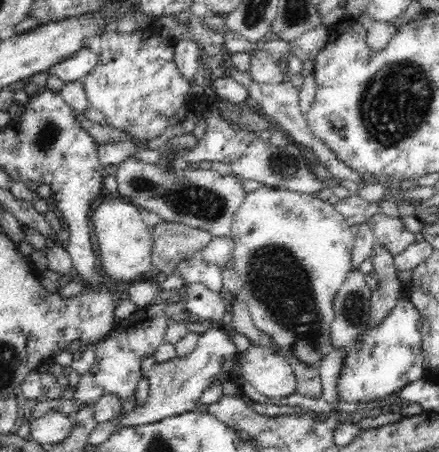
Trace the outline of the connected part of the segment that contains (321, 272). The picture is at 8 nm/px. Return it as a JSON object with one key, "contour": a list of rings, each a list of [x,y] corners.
{"contour":[[[260,185],[258,189],[246,194],[243,205],[238,209],[234,221],[232,221],[232,229],[230,237],[235,241],[233,258],[235,266],[234,271],[240,275],[240,279],[244,282],[242,291],[234,298],[242,301],[252,316],[253,324],[260,332],[265,333],[277,347],[281,347],[285,353],[293,355],[300,363],[306,365],[318,365],[330,351],[332,351],[332,342],[330,342],[330,325],[336,317],[334,312],[334,298],[338,291],[342,288],[344,281],[347,280],[348,273],[351,273],[352,249],[357,239],[357,234],[350,231],[350,226],[344,220],[344,217],[326,201],[322,201],[318,196],[306,193],[297,193],[288,189],[280,189],[278,187],[265,187]]]}

